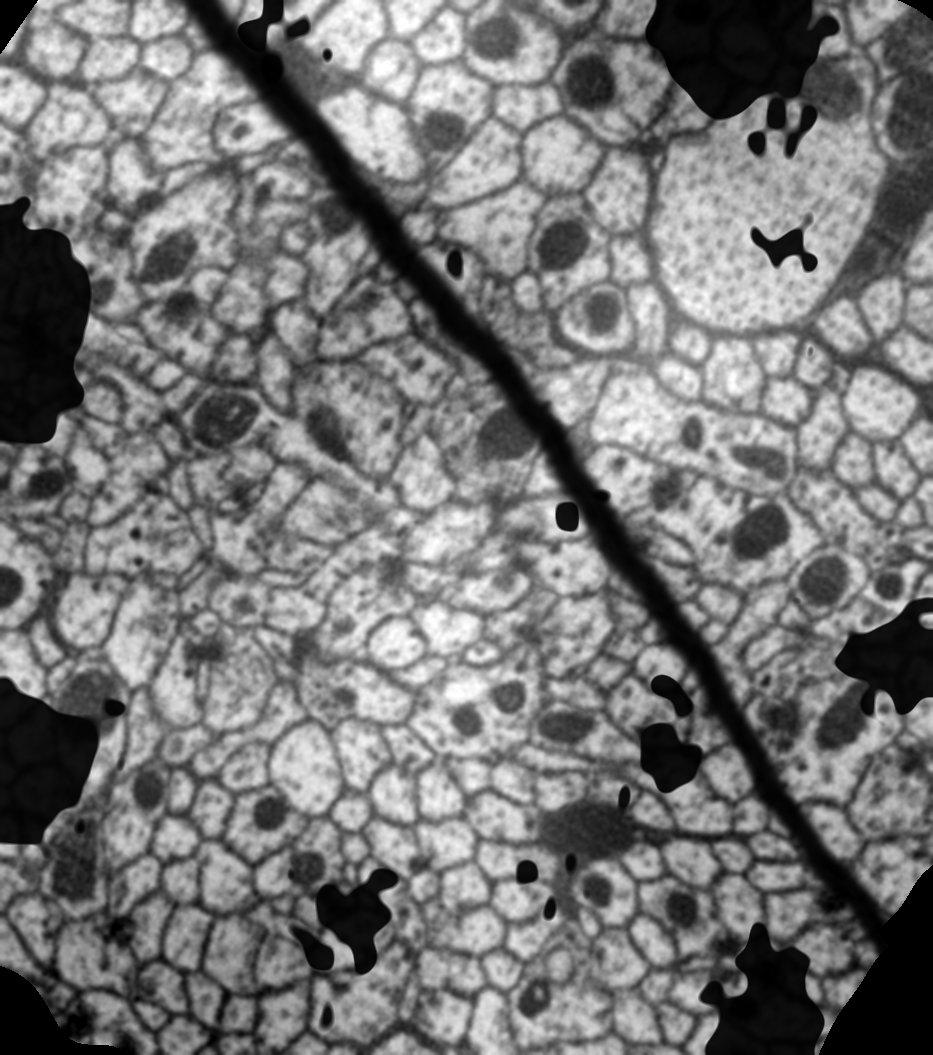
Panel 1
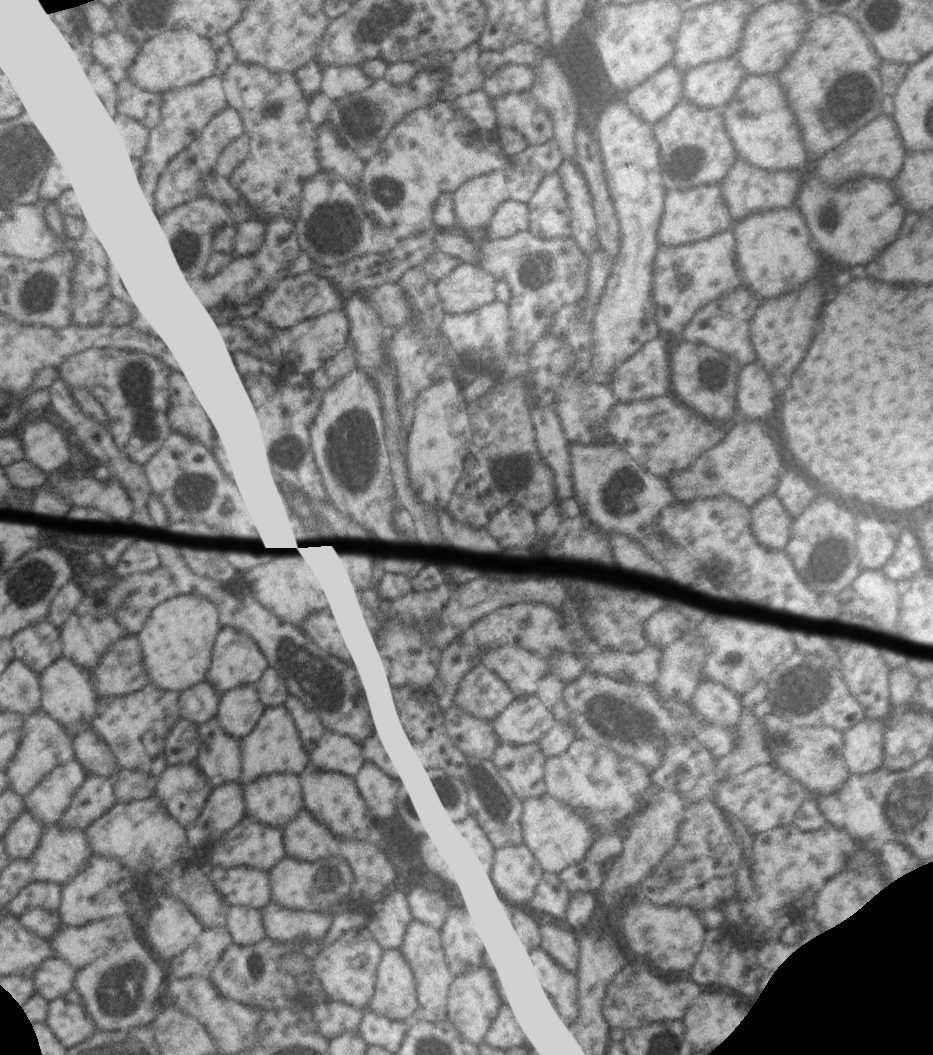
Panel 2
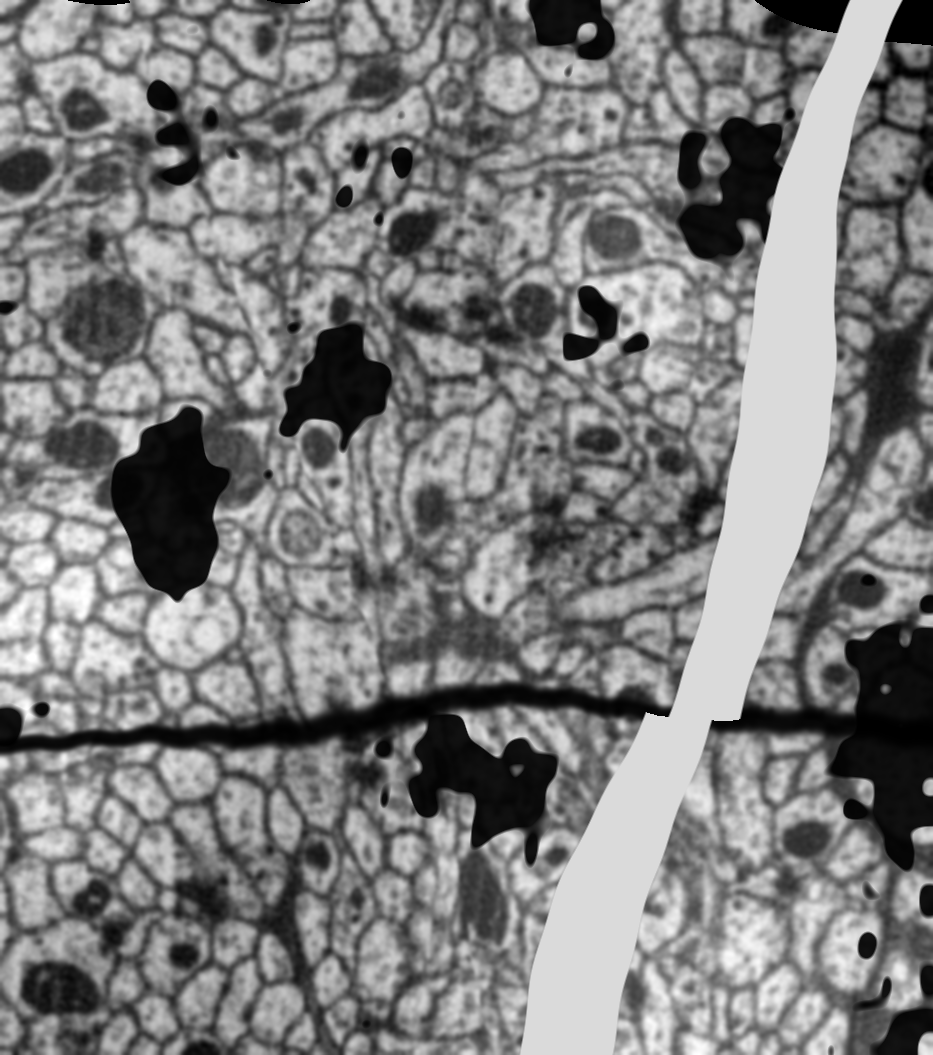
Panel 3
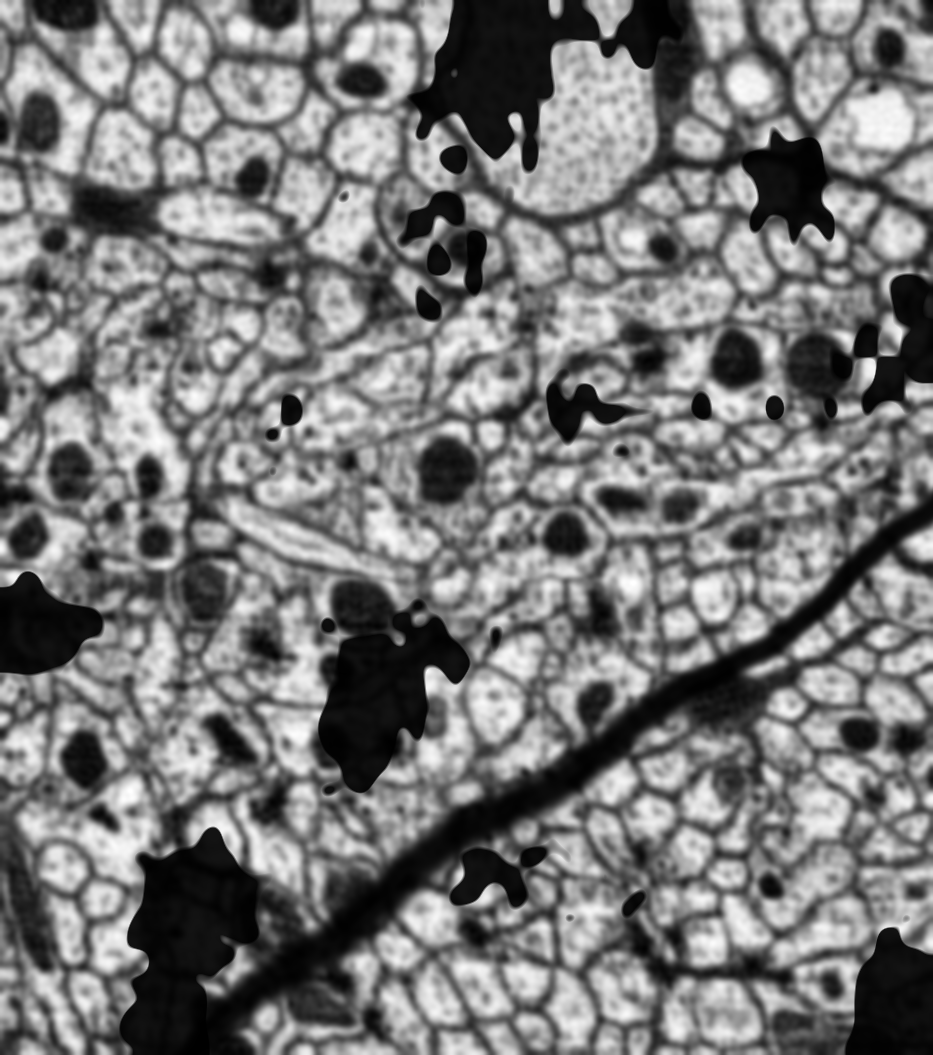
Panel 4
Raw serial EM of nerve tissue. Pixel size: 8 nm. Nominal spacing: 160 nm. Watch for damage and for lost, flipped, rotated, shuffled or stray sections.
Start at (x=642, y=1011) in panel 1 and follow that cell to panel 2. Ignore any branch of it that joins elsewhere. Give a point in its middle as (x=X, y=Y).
(x=347, y=1051)

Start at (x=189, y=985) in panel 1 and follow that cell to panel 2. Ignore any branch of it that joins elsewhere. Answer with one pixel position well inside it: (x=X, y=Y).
(x=1, y=810)

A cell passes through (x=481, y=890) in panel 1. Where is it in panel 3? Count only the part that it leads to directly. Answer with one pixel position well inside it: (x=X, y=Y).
(x=138, y=787)

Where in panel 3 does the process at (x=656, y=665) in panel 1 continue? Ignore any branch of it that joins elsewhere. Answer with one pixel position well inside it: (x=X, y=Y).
(x=406, y=854)

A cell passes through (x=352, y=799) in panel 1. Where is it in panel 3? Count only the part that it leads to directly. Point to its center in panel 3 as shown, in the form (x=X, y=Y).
(x=173, y=688)

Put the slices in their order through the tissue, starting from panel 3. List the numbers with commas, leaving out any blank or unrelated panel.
3, 2, 4, 1

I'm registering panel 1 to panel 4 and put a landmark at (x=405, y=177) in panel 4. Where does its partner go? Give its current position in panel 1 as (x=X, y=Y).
(x=593, y=205)

